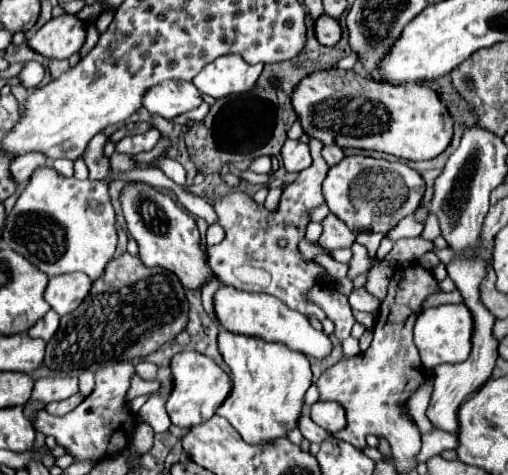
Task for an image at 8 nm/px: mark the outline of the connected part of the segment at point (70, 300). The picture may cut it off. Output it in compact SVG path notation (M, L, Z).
M83 272L49 278L47 290L45 290L45 302L59 316L65 316L65 314L73 312L83 302L83 298L91 290L91 284L93 282Z

